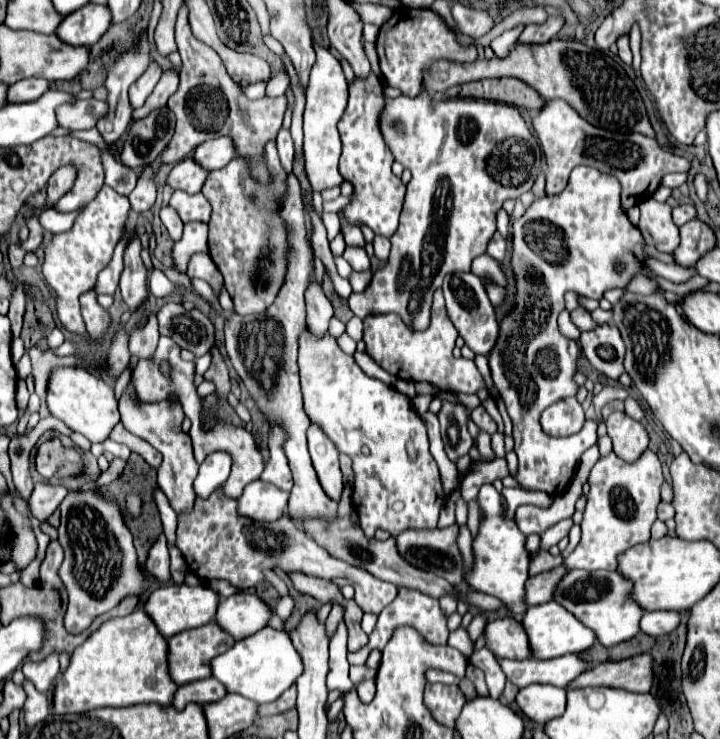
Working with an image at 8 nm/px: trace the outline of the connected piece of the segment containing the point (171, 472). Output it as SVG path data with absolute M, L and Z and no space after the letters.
M128 385L124 389L120 401L118 401L118 409L120 409L120 417L122 417L124 427L130 433L146 439L152 447L156 447L164 455L164 461L158 467L158 485L164 491L164 495L168 497L170 507L176 511L176 515L190 513L192 507L194 507L194 499L196 499L194 491L192 491L192 481L198 473L198 463L196 463L194 453L192 453L190 437L186 433L182 433L182 419L184 419L182 407L180 405L170 405L168 401L142 403L136 397L134 387Z

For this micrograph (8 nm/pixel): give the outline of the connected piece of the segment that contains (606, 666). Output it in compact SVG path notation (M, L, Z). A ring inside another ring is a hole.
M648 653L626 661L606 661L580 673L568 689L576 687L614 687L632 693L646 693L652 687L652 657Z

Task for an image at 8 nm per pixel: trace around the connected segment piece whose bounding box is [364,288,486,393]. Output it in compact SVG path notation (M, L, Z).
M441 288L436 289L434 293L432 323L422 333L410 333L410 329L402 323L402 319L394 315L382 315L380 319L366 317L364 321L364 341L368 345L368 355L394 377L408 381L428 381L438 387L450 387L452 391L460 391L460 393L476 393L478 389L486 387L484 379L474 360L466 361L464 358L452 357L456 339L458 339L458 331L448 319Z

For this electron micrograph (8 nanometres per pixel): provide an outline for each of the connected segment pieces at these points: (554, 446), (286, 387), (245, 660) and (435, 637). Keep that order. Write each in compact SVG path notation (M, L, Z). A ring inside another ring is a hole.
M576 167L568 180L566 189L560 195L554 197L542 197L536 199L528 211L512 223L512 235L514 235L514 249L512 249L512 269L516 275L516 307L514 311L500 323L500 337L498 345L490 353L490 369L494 385L504 399L506 411L514 425L514 451L518 455L518 471L514 479L522 489L538 489L546 491L550 495L562 495L566 485L570 483L576 463L580 461L580 455L597 443L598 422L587 419L582 430L570 437L550 437L540 427L540 413L552 405L554 401L576 395L578 385L572 381L572 375L576 373L576 359L580 357L580 347L576 341L566 339L560 335L556 317L564 309L564 293L566 291L593 291L595 299L600 301L608 289L620 287L626 289L630 279L634 275L646 275L654 277L652 269L648 267L650 255L644 251L646 243L638 227L634 227L620 205L620 185L618 179L602 173L594 167ZM622 261L626 269L616 273L614 263Z
M294 175L286 179L286 193L276 201L278 203L278 217L286 229L288 241L288 267L284 283L276 295L276 301L264 311L254 315L238 315L232 313L226 317L226 351L236 369L242 377L250 397L264 413L270 427L280 427L286 433L286 441L282 445L288 465L294 475L294 487L288 499L288 513L294 519L302 517L336 517L338 503L330 499L312 467L310 453L306 447L306 429L310 425L308 415L302 407L302 393L300 393L300 375L298 375L298 337L306 329L306 309L304 309L304 293L312 283L314 273L314 253L306 239L306 219L304 219L304 205L300 195L300 183Z
M264 627L254 635L236 641L228 651L210 661L212 677L218 679L228 693L238 693L254 703L276 701L302 673L302 659L294 649L288 633Z
M398 589L398 597L394 603L390 603L386 609L382 609L382 613L378 615L374 630L369 635L369 641L366 647L357 652L348 652L348 662L350 665L364 665L370 653L374 649L382 651L386 641L390 639L390 633L394 631L394 627L398 625L412 625L414 629L418 629L426 641L430 641L432 645L446 645L448 639L448 627L446 627L446 617L440 611L438 601L416 593L412 589Z

